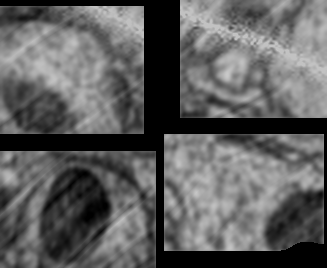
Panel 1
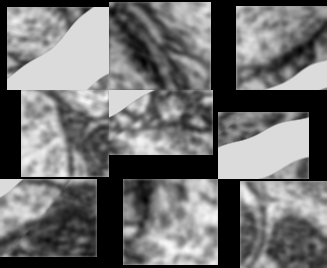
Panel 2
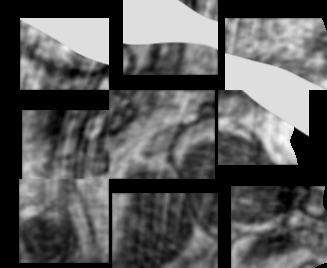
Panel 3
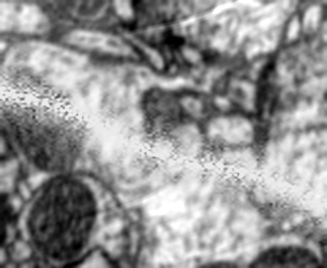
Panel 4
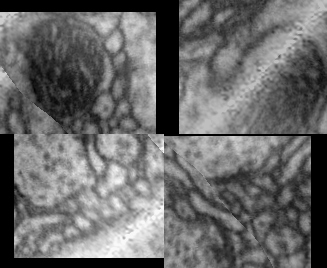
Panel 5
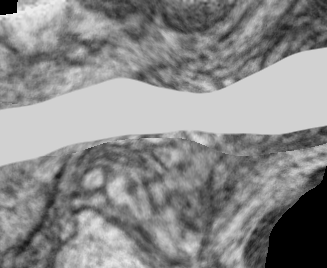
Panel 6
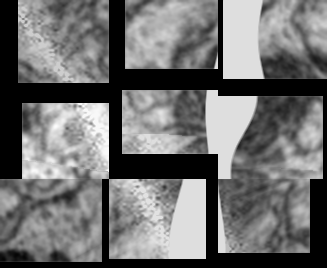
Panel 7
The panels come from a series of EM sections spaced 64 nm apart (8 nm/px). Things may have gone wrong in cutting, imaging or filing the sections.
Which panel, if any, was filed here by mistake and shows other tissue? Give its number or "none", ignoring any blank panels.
none

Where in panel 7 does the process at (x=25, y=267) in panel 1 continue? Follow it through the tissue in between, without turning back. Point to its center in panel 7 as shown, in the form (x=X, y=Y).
(x=260, y=232)

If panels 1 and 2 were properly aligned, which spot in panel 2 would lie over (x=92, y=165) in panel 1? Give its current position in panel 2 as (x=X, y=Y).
(x=256, y=211)

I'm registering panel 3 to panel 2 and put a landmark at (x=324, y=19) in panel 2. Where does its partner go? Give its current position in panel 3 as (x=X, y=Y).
(x=31, y=44)

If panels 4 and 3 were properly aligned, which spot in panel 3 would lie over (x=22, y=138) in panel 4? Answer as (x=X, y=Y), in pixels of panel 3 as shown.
(x=173, y=250)

